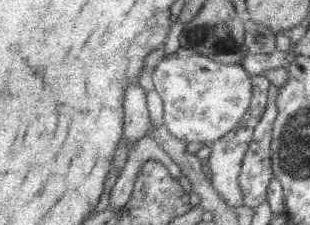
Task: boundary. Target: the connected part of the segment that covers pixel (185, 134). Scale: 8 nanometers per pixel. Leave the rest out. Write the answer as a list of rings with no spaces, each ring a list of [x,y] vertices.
[[[180,48],[175,53],[168,54],[154,70],[156,89],[165,100],[165,124],[182,140],[203,142],[210,145],[224,136],[226,132],[236,128],[249,107],[252,96],[250,76],[246,75],[243,65],[222,64],[202,56],[196,49]]]

